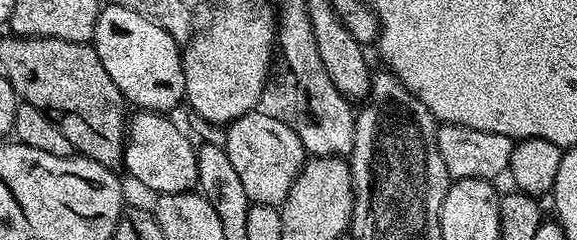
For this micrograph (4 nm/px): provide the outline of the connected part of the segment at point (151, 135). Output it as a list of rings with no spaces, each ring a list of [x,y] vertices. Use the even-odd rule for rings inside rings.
[[[138,111],[135,112],[135,117],[131,116],[128,121],[128,128],[124,134],[124,169],[127,169],[140,184],[146,189],[151,189],[154,195],[161,195],[164,193],[188,193],[197,186],[198,183],[198,154],[196,152],[195,142],[190,142],[172,122],[169,121],[169,116],[163,115],[158,111]]]

